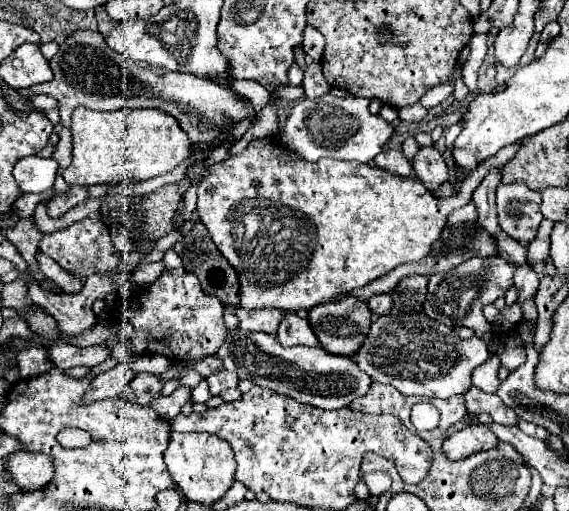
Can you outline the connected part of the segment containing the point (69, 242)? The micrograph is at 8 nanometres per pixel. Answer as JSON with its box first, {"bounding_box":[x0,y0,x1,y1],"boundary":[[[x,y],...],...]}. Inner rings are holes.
{"bounding_box":[40,218,122,276],"boundary":[[[84,218],[84,220],[74,222],[72,226],[64,228],[64,230],[44,234],[42,240],[40,240],[40,250],[44,254],[48,254],[50,258],[54,258],[64,270],[68,270],[68,272],[82,272],[84,276],[116,270],[120,260],[122,260],[122,256],[114,250],[114,244],[112,244],[108,228],[100,220],[94,220],[94,218]],[[96,262],[98,262],[98,268],[94,268]]]}

